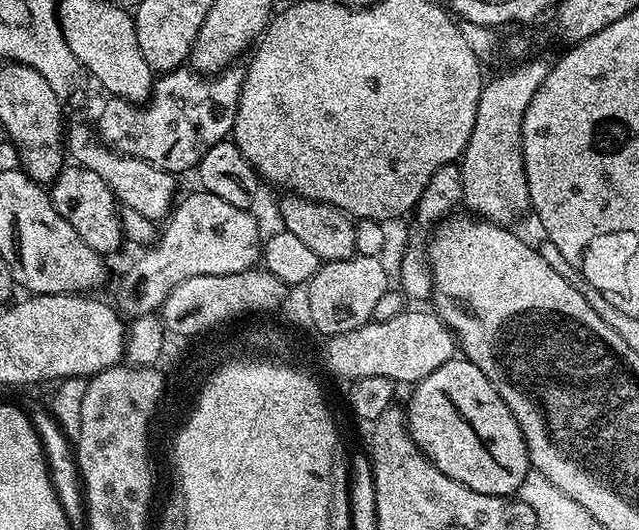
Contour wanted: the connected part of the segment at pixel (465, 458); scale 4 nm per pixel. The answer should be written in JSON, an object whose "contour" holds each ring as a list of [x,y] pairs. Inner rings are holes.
{"contour":[[[455,358],[444,362],[432,374],[413,385],[410,405],[405,405],[406,426],[420,451],[448,478],[489,496],[513,497],[521,489],[524,478],[532,471],[524,434],[500,394],[472,361]]]}

